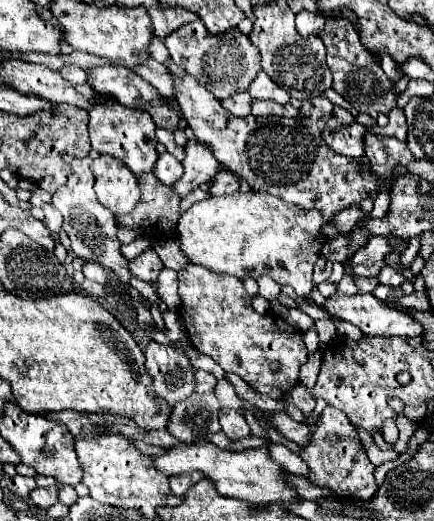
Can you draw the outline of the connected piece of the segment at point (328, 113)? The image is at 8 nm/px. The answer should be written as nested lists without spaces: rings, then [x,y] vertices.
[[[167,60],[165,68],[173,76],[175,100],[195,136],[209,144],[215,158],[243,178],[251,190],[267,192],[289,204],[297,204],[303,210],[319,210],[327,222],[351,204],[359,204],[365,198],[377,198],[379,186],[377,178],[369,172],[367,158],[353,160],[335,154],[323,142],[323,130],[337,130],[339,126],[353,122],[353,116],[347,110],[333,106],[325,96],[303,102],[303,120],[283,116],[239,118],[229,114],[207,88],[203,88],[191,74],[185,74],[175,62]]]

